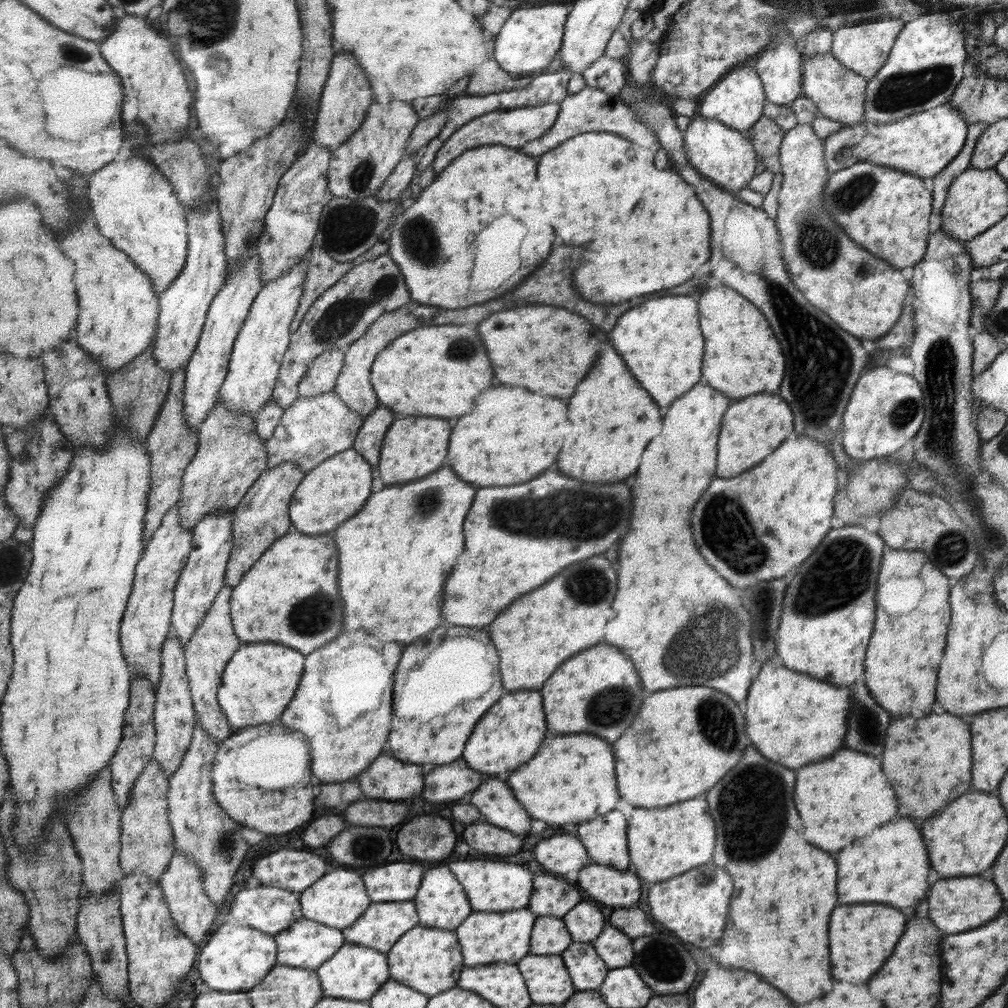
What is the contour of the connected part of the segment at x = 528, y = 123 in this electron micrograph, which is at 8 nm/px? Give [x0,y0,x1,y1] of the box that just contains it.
[432,103,561,175]

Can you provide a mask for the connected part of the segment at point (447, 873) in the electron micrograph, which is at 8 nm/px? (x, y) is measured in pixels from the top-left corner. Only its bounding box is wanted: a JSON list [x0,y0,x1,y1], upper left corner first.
[413,866,473,931]

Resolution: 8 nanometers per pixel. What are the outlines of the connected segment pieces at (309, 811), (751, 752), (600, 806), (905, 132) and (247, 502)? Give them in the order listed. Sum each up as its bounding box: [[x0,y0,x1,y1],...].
[[211,724,315,834],[707,746,835,1004],[509,734,619,824],[822,104,966,178],[225,461,307,587]]

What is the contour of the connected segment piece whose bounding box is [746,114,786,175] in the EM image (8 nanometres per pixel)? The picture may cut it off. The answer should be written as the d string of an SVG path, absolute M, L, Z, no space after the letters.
M761 115L757 123L746 131L753 140L753 148L756 148L757 160L763 164L764 170L771 174L779 174L779 146L786 134L767 115Z

